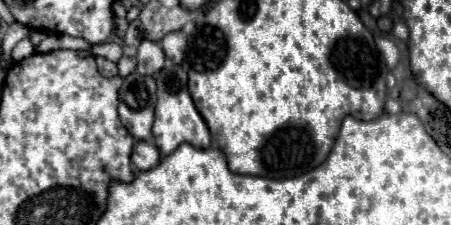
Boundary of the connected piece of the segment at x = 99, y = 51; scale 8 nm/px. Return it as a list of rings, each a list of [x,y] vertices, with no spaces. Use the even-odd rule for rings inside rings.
[[[100,43],[100,45],[88,47],[86,53],[92,53],[94,57],[106,57],[106,59],[116,63],[122,57],[122,47],[116,45],[116,43]]]

